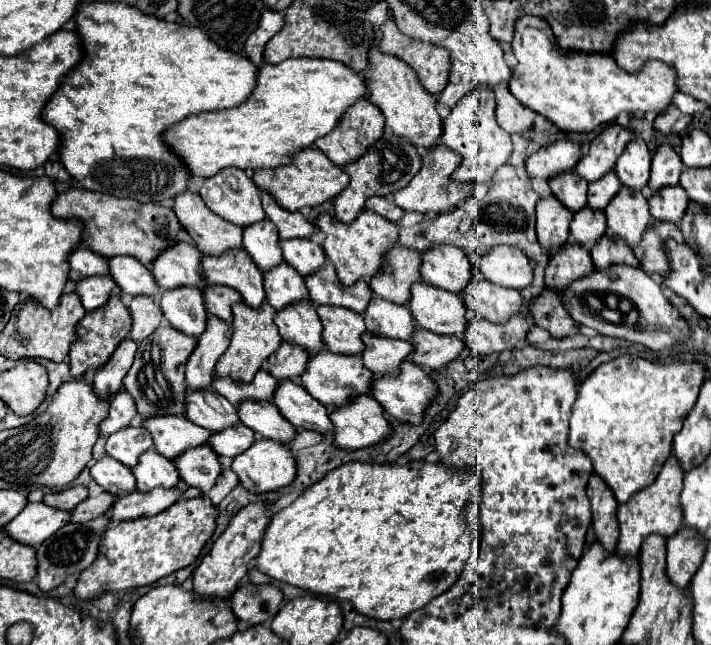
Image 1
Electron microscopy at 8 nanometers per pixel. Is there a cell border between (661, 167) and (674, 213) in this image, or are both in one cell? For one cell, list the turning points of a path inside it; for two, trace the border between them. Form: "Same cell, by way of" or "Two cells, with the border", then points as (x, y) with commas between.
Two cells, with the border (647, 193), (656, 193), (657, 191), (662, 191), (665, 187), (676, 187), (679, 184)

